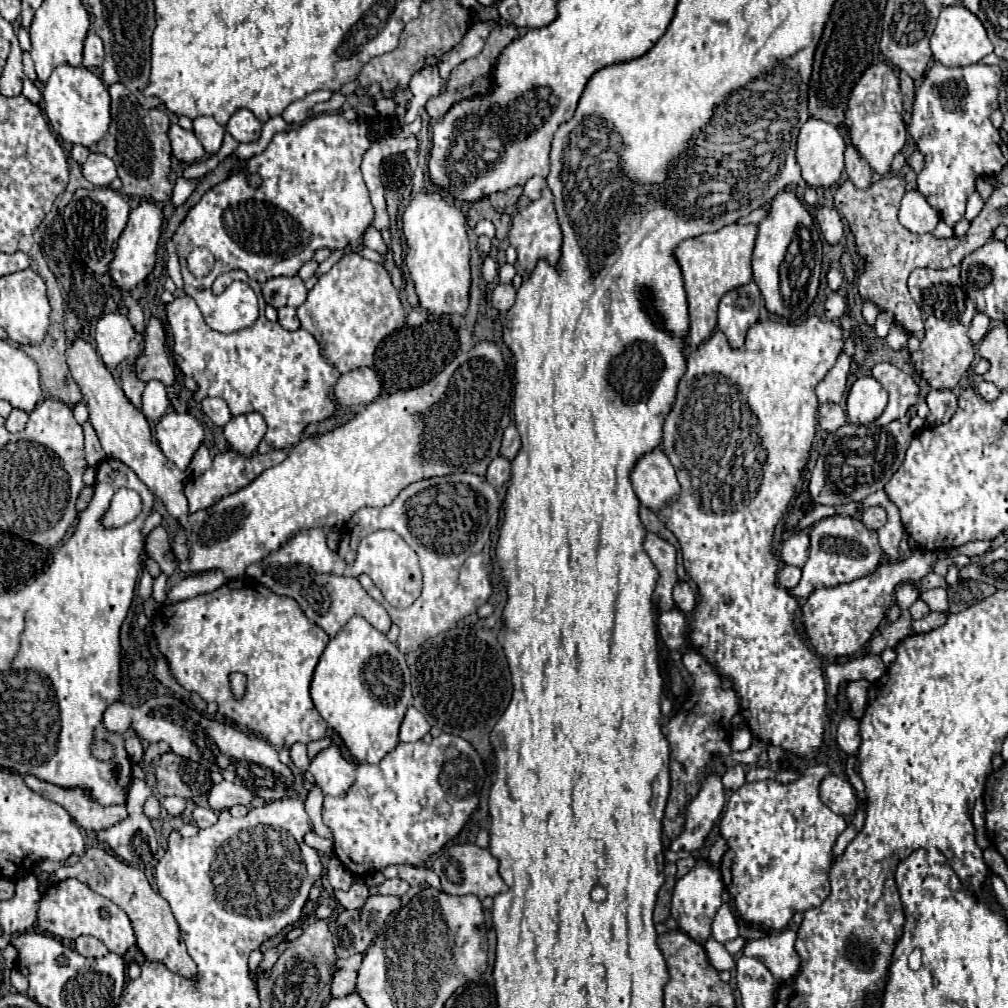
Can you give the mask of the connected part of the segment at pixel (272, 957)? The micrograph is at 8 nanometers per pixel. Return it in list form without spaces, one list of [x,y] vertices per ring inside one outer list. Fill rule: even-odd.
[[[282,940],[276,948],[270,948],[268,952],[264,952],[264,960],[262,960],[262,966],[260,966],[260,972],[256,972],[254,980],[258,980],[260,974],[264,974],[266,970],[270,970],[270,966],[274,966],[274,962],[278,960],[278,956],[288,948],[288,940]]]

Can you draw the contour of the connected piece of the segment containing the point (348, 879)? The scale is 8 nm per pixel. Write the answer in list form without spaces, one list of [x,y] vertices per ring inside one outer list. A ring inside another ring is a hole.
[[[332,858],[328,862],[328,882],[332,884],[332,888],[338,890],[348,890],[352,886],[352,872],[346,870],[346,866],[342,866],[342,862],[338,858]]]

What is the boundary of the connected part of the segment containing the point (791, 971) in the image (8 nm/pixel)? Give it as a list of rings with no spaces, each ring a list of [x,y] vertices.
[[[786,928],[782,932],[772,932],[760,940],[748,942],[742,952],[750,958],[764,962],[766,968],[776,978],[776,982],[782,984],[794,978],[800,966],[800,958],[794,950],[794,942],[796,942],[796,932]]]

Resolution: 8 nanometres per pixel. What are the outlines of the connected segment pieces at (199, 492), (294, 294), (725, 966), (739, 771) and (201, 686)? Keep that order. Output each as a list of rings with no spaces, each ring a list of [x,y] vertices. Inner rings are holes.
[[[226,450],[226,452],[222,452],[222,454],[216,454],[214,460],[212,460],[212,466],[216,466],[216,468],[210,468],[206,474],[202,474],[202,476],[198,476],[198,478],[192,478],[192,480],[188,480],[188,484],[186,484],[186,494],[188,494],[190,512],[208,508],[208,506],[216,504],[220,498],[230,496],[230,494],[242,490],[242,488],[248,486],[254,478],[258,478],[266,468],[272,468],[272,466],[280,464],[286,456],[288,456],[286,450],[270,450],[268,454],[252,454],[252,456],[242,456],[242,454],[234,452],[234,450]]]
[[[300,276],[270,278],[262,284],[262,295],[268,304],[302,304],[307,293]]]
[[[710,938],[710,940],[704,942],[704,950],[706,950],[706,954],[708,954],[708,962],[710,962],[718,972],[720,972],[720,970],[730,970],[730,968],[734,966],[732,954],[728,954],[728,950],[726,950],[722,944],[718,944],[714,938]]]
[[[736,764],[732,768],[726,770],[726,774],[722,776],[722,782],[726,786],[726,790],[738,790],[746,780],[744,780],[744,768],[742,764]]]
[[[236,578],[214,592],[200,594],[196,598],[182,600],[176,604],[162,604],[156,612],[152,620],[152,634],[156,638],[158,650],[168,660],[172,678],[180,686],[184,686],[190,692],[196,692],[206,702],[216,700],[218,712],[222,716],[234,720],[238,726],[258,732],[272,746],[284,748],[296,742],[310,744],[328,736],[328,724],[310,700],[310,678],[330,638],[318,624],[314,624],[300,610],[294,598],[274,594],[270,588],[262,586],[256,580],[250,586],[246,578]],[[232,672],[246,674],[250,682],[250,694],[246,694],[242,700],[234,700],[232,696],[228,684],[228,676]]]

